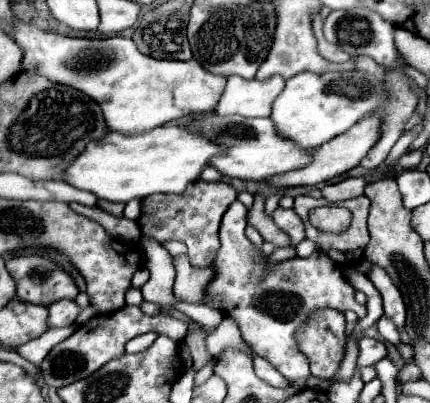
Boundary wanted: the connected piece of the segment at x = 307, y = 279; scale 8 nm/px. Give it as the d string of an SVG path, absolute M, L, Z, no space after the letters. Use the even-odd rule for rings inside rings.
M234 201L222 217L220 225L220 251L214 261L216 277L208 285L208 295L222 297L224 313L232 315L242 331L244 341L252 343L256 355L268 359L286 379L302 385L308 375L308 357L298 349L296 333L308 321L308 315L316 309L336 309L336 311L353 310L359 319L367 314L365 305L354 301L354 289L342 277L340 269L316 251L314 255L302 259L294 257L278 265L268 265L266 257L256 251L256 247L244 235L248 209ZM240 315L240 319L238 319Z

